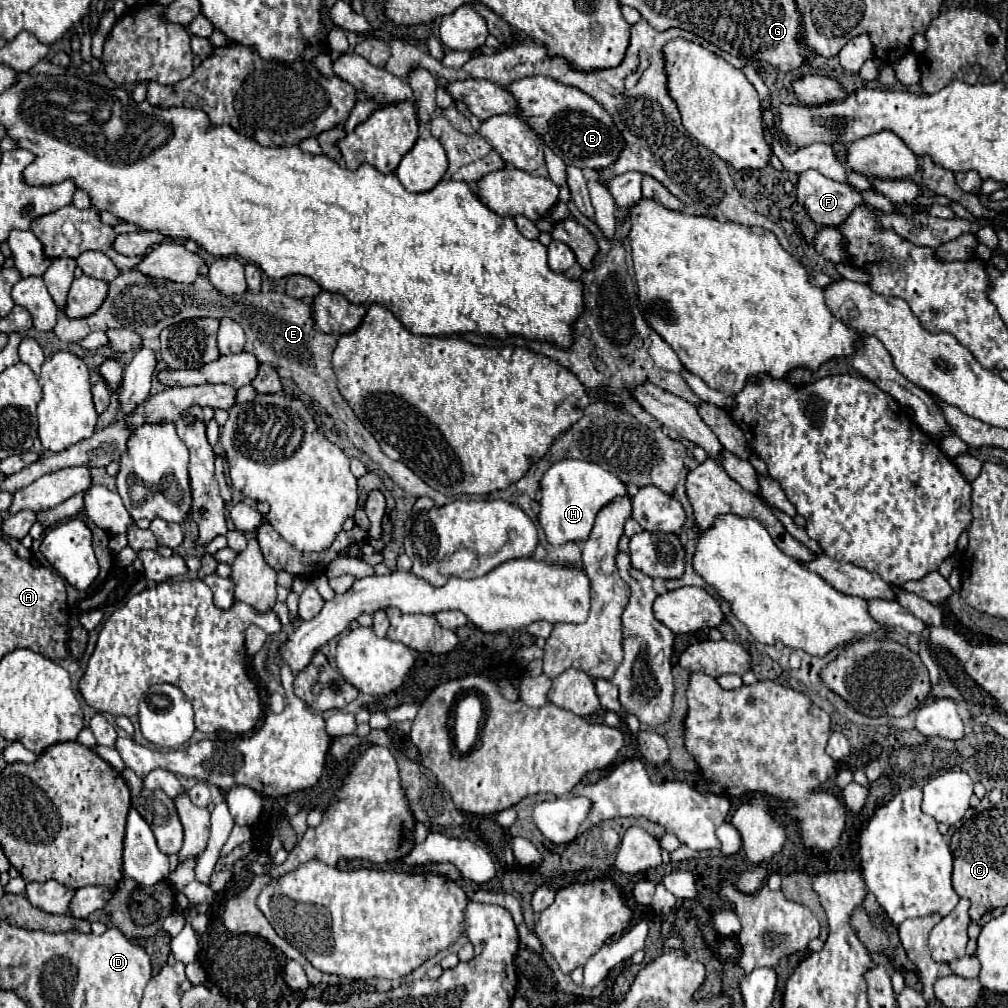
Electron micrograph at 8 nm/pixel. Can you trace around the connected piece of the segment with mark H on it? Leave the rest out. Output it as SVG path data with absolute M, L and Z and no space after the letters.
M560 460L540 480L540 512L538 522L552 546L586 540L594 526L594 518L606 502L626 494L626 486L608 470L584 460Z

